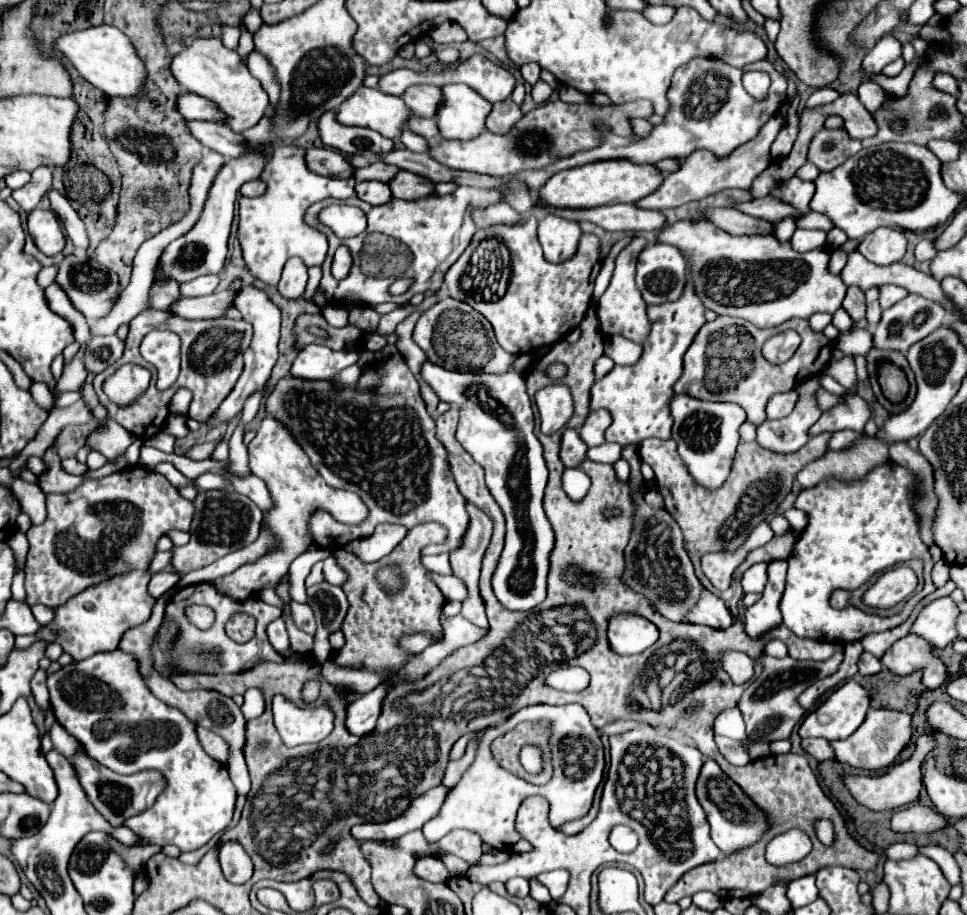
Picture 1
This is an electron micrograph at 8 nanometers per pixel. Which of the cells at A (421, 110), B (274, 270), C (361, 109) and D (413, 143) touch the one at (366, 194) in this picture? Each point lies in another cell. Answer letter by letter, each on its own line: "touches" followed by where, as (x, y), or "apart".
A: apart
B: touches (354, 189)
C: apart
D: apart

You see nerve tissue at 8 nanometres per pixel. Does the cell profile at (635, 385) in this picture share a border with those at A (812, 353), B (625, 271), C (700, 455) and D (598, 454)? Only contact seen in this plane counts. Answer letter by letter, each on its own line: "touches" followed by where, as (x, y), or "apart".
A: touches (684, 355)
B: touches (648, 322)
C: touches (670, 415)
D: touches (614, 442)

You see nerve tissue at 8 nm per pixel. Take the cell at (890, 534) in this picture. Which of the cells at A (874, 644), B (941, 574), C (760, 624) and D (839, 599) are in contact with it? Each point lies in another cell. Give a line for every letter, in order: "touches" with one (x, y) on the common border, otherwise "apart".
A: touches (878, 632)
B: touches (930, 576)
C: touches (783, 592)
D: touches (829, 598)

